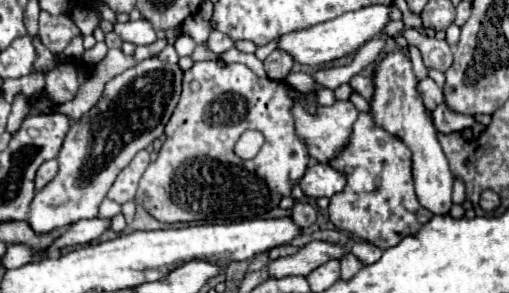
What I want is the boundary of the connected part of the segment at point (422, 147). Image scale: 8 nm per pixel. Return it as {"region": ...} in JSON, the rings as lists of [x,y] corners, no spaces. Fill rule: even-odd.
{"region":[[[390,52],[378,64],[374,72],[374,82],[376,82],[376,92],[374,92],[374,100],[370,102],[370,106],[372,106],[376,124],[386,128],[390,134],[398,136],[412,150],[414,184],[416,184],[416,196],[420,204],[432,214],[448,214],[452,208],[454,176],[450,174],[448,160],[440,148],[436,128],[416,90],[418,80],[412,72],[412,64],[408,56],[404,56],[402,52]]]}

